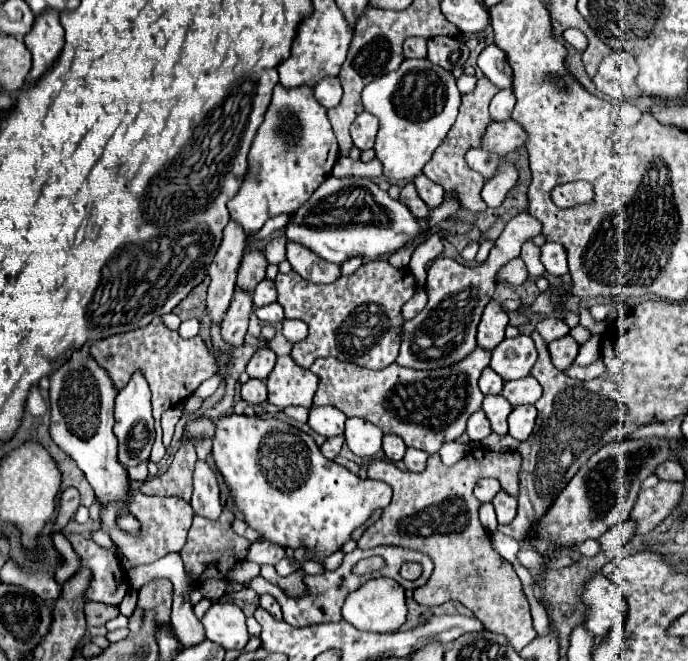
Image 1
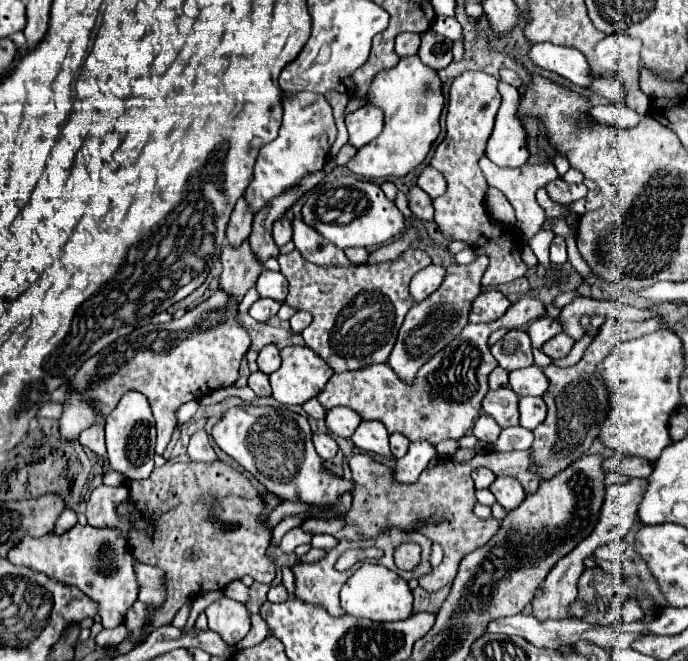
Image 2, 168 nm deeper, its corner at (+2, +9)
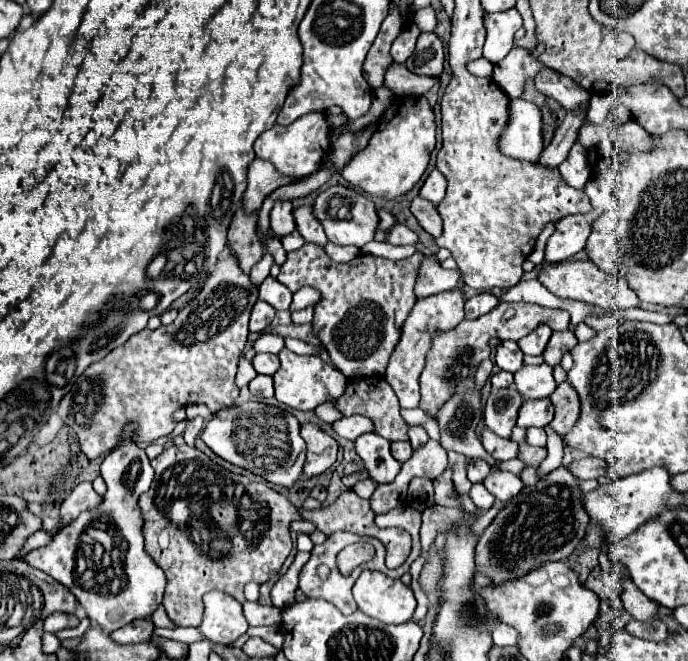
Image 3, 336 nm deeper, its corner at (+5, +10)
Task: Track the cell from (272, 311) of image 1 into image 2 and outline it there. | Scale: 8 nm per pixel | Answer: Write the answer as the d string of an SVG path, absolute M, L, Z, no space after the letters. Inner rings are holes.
M257 299L257 301L251 305L249 315L251 315L255 321L265 323L265 321L269 321L271 317L277 315L279 307L281 307L281 305L279 305L277 301L273 301L273 299Z

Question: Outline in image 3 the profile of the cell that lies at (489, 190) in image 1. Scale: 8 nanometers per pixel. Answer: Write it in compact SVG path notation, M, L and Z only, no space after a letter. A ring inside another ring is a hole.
M510 98L508 122L500 134L498 150L508 158L538 160L542 152L542 116L536 104L524 98Z

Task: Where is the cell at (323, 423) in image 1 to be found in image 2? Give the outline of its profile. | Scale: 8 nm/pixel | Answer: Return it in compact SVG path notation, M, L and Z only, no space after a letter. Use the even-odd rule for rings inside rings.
M335 407L335 409L329 409L327 411L327 427L333 435L339 435L339 437L351 437L353 431L357 429L357 425L361 423L361 415L357 415L353 409L349 407Z

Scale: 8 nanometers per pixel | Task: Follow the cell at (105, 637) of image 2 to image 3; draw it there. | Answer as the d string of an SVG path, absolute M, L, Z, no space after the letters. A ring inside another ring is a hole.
M134 620L110 634L116 644L138 644L152 636L152 624L148 620Z

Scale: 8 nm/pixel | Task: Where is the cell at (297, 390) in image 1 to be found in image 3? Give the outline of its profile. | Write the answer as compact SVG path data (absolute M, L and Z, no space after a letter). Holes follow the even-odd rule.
M284 348L280 354L280 368L274 374L274 388L276 388L276 400L296 408L296 410L314 410L318 404L326 402L326 398L338 398L342 394L342 386L348 382L348 378L332 368L330 364L322 362L318 356L300 356Z

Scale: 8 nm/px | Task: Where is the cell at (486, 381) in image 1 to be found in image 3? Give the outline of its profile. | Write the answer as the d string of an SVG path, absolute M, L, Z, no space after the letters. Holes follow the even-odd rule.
M496 372L492 378L490 378L490 382L492 382L492 388L508 388L510 384L512 384L512 380L514 380L514 376L510 374L510 372Z

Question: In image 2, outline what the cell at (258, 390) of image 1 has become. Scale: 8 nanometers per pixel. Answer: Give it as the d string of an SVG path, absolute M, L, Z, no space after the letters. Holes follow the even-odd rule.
M257 371L251 373L249 377L249 387L257 393L257 397L269 397L271 395L271 385L269 385L269 375Z

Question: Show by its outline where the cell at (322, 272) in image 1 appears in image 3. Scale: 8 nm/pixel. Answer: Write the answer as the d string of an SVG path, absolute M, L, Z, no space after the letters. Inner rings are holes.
M300 206L298 210L294 210L294 220L296 220L296 230L300 232L300 236L310 242L310 244L318 244L318 246L326 246L328 238L320 226L320 222L310 214L312 206Z

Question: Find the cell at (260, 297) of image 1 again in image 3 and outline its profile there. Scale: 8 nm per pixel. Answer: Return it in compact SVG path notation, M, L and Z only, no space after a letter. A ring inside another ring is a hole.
M268 276L260 286L258 286L258 292L260 292L260 300L272 304L276 310L288 310L290 308L290 302L292 302L292 292L280 284L276 278Z

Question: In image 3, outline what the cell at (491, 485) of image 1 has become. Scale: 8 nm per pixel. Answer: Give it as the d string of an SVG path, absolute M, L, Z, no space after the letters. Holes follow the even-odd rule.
M472 460L472 462L468 464L468 480L470 480L472 484L482 482L482 480L486 478L486 474L490 474L490 466L488 466L486 462L482 462L482 460Z

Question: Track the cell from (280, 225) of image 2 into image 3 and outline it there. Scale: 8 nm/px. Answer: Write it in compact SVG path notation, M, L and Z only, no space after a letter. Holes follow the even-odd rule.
M276 202L276 206L270 212L270 226L276 236L286 236L294 232L296 224L292 218L292 204L290 202Z

